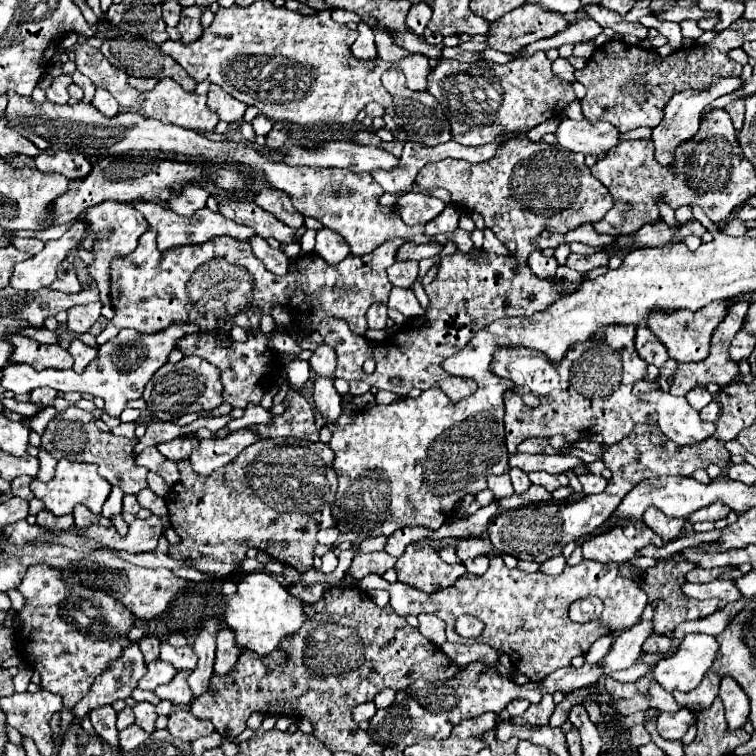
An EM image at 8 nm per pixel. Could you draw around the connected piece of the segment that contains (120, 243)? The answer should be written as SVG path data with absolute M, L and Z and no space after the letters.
M101 203L97 207L91 207L89 211L85 211L83 219L89 223L89 231L97 233L97 241L95 241L95 263L89 267L91 277L95 279L99 293L101 293L101 303L109 305L109 261L117 255L127 255L133 251L133 247L137 247L137 239L141 237L141 233L147 229L145 217L135 209L135 205L131 203Z

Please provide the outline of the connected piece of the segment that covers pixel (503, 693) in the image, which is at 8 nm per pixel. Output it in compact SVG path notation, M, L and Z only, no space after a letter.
M639 621L631 629L619 633L615 637L615 643L611 651L605 655L601 665L583 665L581 669L567 667L567 669L557 669L553 671L545 681L529 681L525 685L513 683L509 677L501 675L495 667L489 667L485 663L467 663L461 665L455 677L439 683L429 683L423 679L417 679L413 685L407 689L399 691L395 697L395 703L387 709L379 709L375 717L369 721L367 733L373 737L375 743L383 747L393 747L403 751L405 747L417 743L419 739L447 739L451 735L451 729L463 721L463 719L473 719L479 717L485 711L501 713L509 701L513 699L529 699L531 703L539 703L545 693L569 693L587 685L595 685L601 675L613 673L615 669L625 669L635 663L641 645L647 641L647 637L653 633L653 621Z

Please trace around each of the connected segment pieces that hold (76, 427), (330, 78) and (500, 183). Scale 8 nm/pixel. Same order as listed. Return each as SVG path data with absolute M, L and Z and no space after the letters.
M69 407L67 411L61 411L41 435L41 447L45 447L55 459L65 457L77 463L95 463L99 467L99 475L111 485L119 485L125 493L139 493L143 487L147 487L149 471L138 466L133 456L137 441L137 438L115 437L109 431L101 431L95 425L95 417L79 407Z
M257 1L251 7L221 7L201 39L191 45L165 41L161 49L195 81L207 79L221 85L231 97L255 105L267 119L309 127L317 123L351 123L369 101L392 109L392 95L381 85L381 75L389 67L405 73L409 89L427 89L431 67L425 55L415 53L397 65L381 59L359 61L349 51L355 39L357 31L335 23L329 9L303 15L287 7L275 7L269 1Z
M525 135L509 139L499 147L497 155L489 161L469 163L459 159L441 159L427 163L415 177L425 187L441 187L451 193L451 199L459 209L477 211L483 215L485 225L493 229L497 239L515 241L517 251L513 253L517 265L527 265L527 259L535 247L535 239L541 231L567 233L583 223L593 223L605 217L613 207L609 189L591 175L583 163L581 153L565 151L559 143L533 143Z

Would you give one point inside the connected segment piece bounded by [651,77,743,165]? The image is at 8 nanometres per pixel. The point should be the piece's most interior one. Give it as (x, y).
(682, 114)

